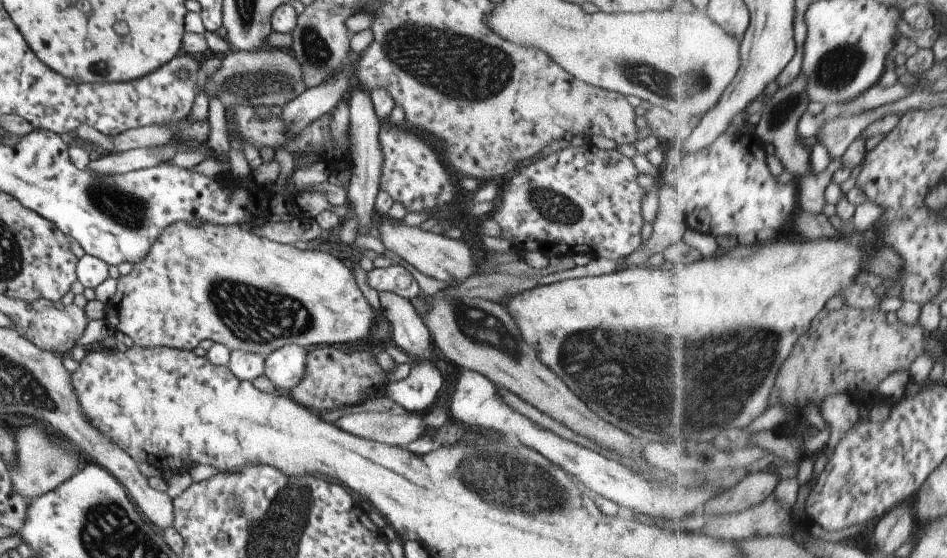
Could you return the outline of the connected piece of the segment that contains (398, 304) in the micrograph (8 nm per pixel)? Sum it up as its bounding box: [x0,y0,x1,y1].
[379,292,431,361]

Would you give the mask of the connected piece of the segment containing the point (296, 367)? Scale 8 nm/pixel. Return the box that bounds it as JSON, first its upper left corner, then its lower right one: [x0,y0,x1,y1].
[263,344,308,394]

